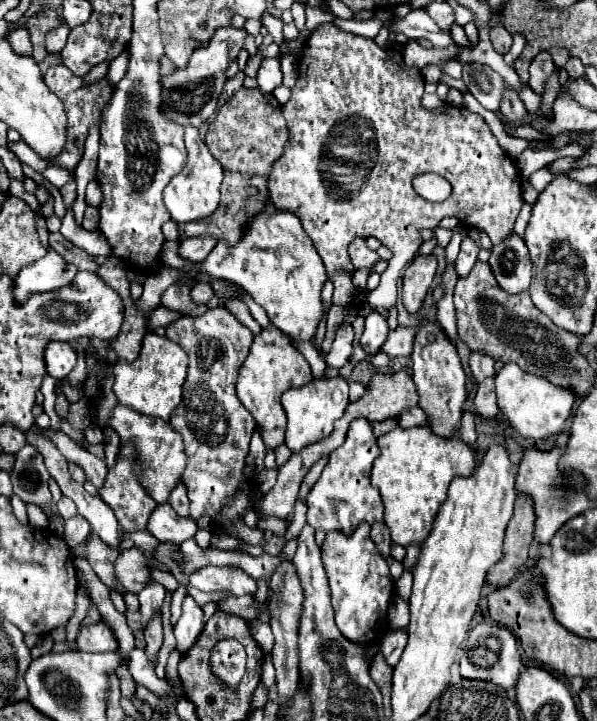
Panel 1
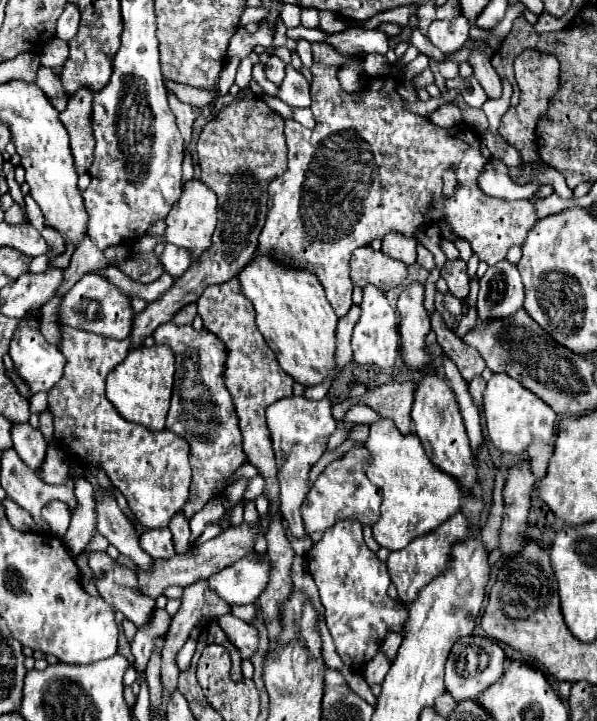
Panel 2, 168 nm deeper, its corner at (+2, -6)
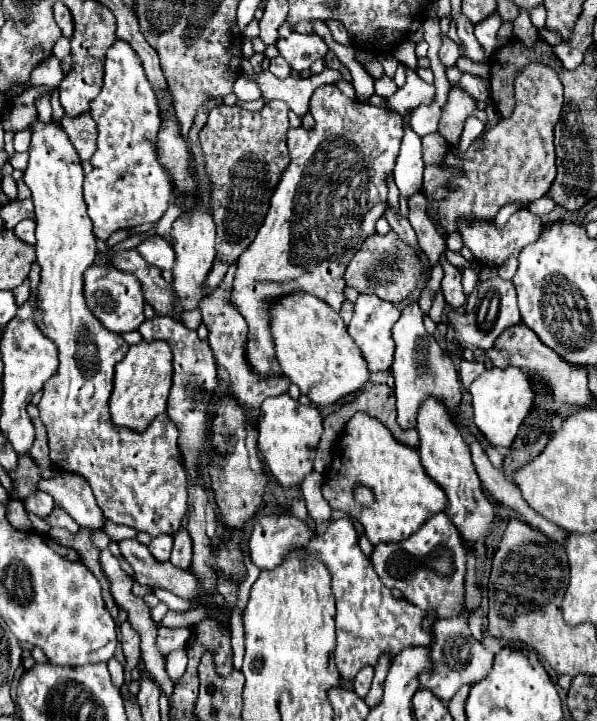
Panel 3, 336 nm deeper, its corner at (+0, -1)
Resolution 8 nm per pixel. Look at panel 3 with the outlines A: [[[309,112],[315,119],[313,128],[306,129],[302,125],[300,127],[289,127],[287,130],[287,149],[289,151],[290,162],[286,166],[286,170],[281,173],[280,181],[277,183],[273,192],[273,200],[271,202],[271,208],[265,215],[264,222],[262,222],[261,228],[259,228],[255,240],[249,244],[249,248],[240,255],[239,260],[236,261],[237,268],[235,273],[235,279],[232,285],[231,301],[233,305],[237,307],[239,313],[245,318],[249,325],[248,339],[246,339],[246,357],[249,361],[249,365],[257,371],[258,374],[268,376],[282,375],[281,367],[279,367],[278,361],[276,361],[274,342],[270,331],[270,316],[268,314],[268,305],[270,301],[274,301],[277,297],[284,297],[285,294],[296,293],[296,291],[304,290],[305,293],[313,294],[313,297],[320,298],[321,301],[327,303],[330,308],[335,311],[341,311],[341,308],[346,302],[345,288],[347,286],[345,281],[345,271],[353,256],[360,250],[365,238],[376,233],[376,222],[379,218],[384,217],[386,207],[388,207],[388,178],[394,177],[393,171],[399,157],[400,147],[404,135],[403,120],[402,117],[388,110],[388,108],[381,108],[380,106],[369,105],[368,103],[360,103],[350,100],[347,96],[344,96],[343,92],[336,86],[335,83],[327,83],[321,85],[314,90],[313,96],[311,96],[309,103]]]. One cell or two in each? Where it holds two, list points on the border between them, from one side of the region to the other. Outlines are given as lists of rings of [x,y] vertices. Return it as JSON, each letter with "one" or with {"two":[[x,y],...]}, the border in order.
{"A":"one"}

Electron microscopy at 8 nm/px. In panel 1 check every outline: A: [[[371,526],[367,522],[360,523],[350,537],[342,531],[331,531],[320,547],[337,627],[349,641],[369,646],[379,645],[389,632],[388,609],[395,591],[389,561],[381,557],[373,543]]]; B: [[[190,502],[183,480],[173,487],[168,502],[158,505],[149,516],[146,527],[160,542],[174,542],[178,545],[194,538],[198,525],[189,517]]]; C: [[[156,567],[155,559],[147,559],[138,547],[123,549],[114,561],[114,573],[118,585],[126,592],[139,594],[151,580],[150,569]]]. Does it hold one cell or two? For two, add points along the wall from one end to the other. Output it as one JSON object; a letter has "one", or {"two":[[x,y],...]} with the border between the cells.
{"A":"one","B":{"two":[[168,501],[179,515],[188,516]]},"C":"one"}

